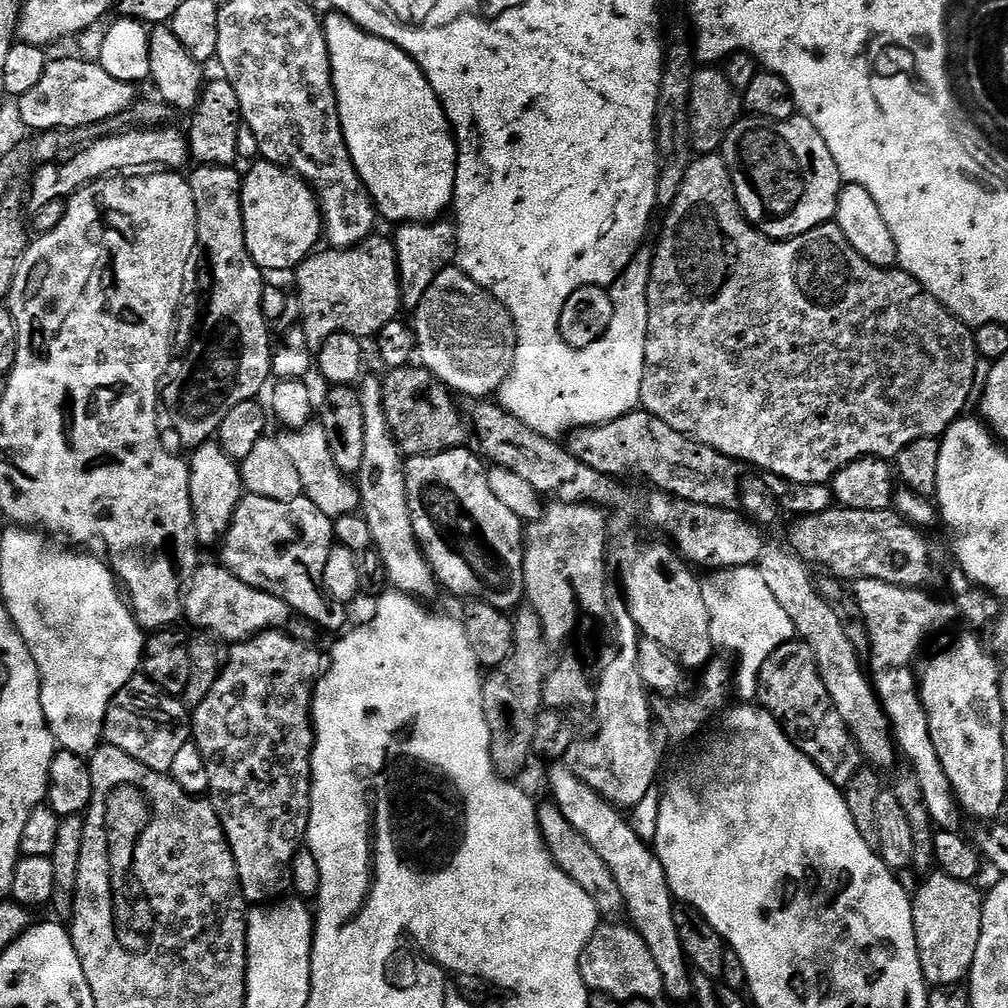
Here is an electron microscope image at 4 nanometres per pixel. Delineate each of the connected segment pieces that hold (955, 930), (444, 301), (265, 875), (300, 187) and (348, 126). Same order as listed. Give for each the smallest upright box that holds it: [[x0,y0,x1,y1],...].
[[912,870,984,989],[414,266,516,398],[192,630,322,906],[240,162,322,273],[322,11,456,226]]

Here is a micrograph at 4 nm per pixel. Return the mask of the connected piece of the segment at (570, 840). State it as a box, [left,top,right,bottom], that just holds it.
[536,803,625,917]

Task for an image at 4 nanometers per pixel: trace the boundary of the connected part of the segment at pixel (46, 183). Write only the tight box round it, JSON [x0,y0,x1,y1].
[26,126,189,210]

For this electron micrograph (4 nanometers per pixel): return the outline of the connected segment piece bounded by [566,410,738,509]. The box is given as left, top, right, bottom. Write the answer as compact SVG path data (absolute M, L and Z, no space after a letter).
M628 410L622 418L614 418L605 424L597 424L594 428L575 428L574 431L568 433L566 437L566 447L570 454L574 454L574 458L578 458L578 462L586 462L586 466L591 466L593 470L598 470L598 474L606 474L613 478L624 478L627 472L640 471L646 479L652 483L653 489L666 492L670 496L677 496L683 500L689 500L695 504L702 506L714 506L715 508L731 508L735 509L738 504L738 492L736 496L736 468L737 465L729 460L727 456L716 452L710 446L706 446L702 442L698 442L693 436L682 434L678 430L674 430L674 426L666 426L666 422L662 422L662 418L654 418L654 414L645 412L643 410Z

